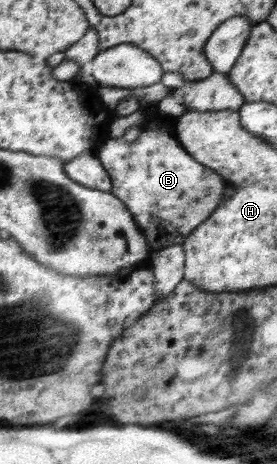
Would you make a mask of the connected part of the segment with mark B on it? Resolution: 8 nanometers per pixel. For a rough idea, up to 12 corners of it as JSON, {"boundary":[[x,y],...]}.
{"boundary":[[164,106],[100,163],[150,252],[183,245],[228,183]]}

